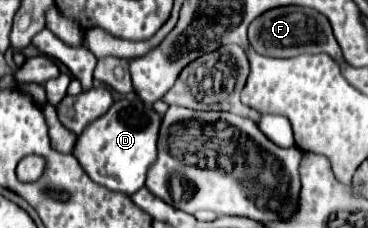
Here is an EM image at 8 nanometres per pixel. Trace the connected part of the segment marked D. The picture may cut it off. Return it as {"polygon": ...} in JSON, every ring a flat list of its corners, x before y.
{"polygon":[[119,99,107,113,97,117,83,129,73,147,73,157,79,161,91,181,125,195,137,193,145,185,145,173,155,161,155,141,161,125,161,115,141,101]]}

